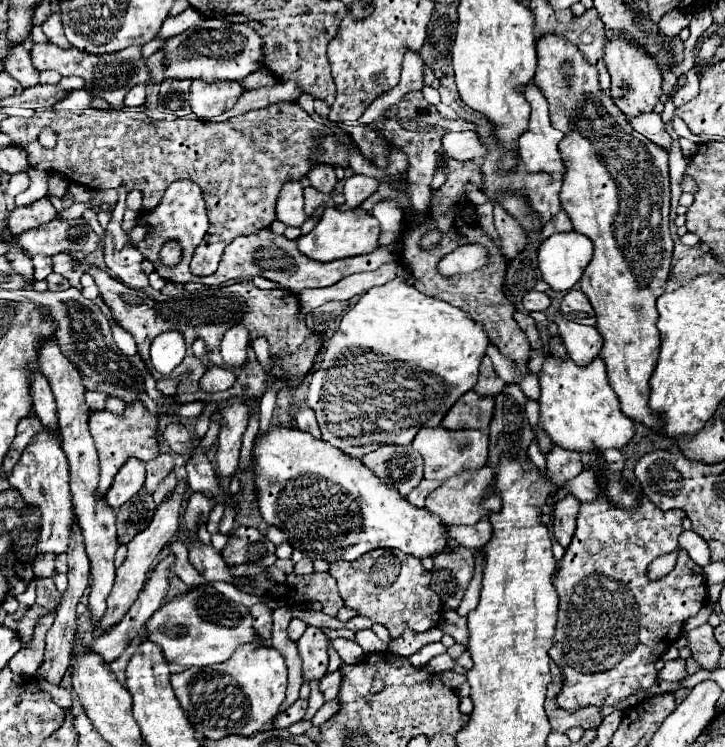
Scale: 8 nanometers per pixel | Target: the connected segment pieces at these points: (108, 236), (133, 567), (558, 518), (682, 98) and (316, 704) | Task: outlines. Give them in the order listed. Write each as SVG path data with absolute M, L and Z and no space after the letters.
M119 188L119 194L121 194L119 204L113 210L113 218L109 226L105 228L105 264L109 272L115 278L119 278L123 284L133 286L133 288L147 288L149 280L145 272L141 270L141 262L145 258L141 258L141 252L137 252L137 248L129 244L127 232L121 228L123 212L127 210L125 188Z
M179 482L175 494L173 494L169 500L165 500L165 502L157 508L157 512L155 512L153 522L149 524L149 528L143 530L141 534L137 534L137 536L129 542L129 546L127 546L129 552L127 552L125 562L117 568L115 584L113 584L113 590L111 590L111 594L109 594L109 600L107 600L107 612L105 612L105 616L101 618L101 628L99 628L99 632L107 632L107 630L113 628L115 624L119 624L119 622L123 620L123 616L129 612L131 604L137 600L137 596L139 596L139 592L141 592L141 588L143 588L143 584L145 584L145 580L147 580L147 572L149 572L153 560L157 558L157 554L163 550L163 546L171 540L171 536L173 536L173 534L177 532L177 528L179 528L179 514L181 514L183 494L185 494L185 486Z
M565 496L555 504L553 510L553 536L555 540L567 548L573 540L573 532L575 532L575 518L579 512L579 500L575 496Z
M691 69L686 74L687 82L673 97L673 103L676 107L680 107L691 99L696 97L700 92L699 78L695 69Z
M319 680L310 682L310 697L308 699L309 707L307 708L304 720L311 721L317 710L325 703L322 693L319 690Z

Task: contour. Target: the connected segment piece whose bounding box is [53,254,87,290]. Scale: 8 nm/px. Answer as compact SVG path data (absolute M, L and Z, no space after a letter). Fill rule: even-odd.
M57 254L57 256L53 256L53 270L59 272L59 274L63 274L69 280L71 286L75 286L75 288L81 290L79 278L87 270L87 264L81 264L81 266L75 268L75 258L71 254Z

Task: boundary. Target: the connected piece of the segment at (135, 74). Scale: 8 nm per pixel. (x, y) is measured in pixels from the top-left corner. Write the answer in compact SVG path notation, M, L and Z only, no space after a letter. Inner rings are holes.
M51 42L35 44L31 50L31 58L37 70L57 70L61 76L79 76L85 80L85 90L95 96L103 98L109 106L121 106L125 94L137 86L149 82L149 68L147 58L141 54L141 46L129 46L125 50L113 54L87 54L79 52L77 48L59 48Z

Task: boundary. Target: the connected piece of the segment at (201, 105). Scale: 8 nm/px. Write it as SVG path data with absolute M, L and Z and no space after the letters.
M193 80L191 86L191 110L201 120L213 120L225 110L233 108L233 104L243 94L239 82L223 82L217 80L213 84L205 80Z

